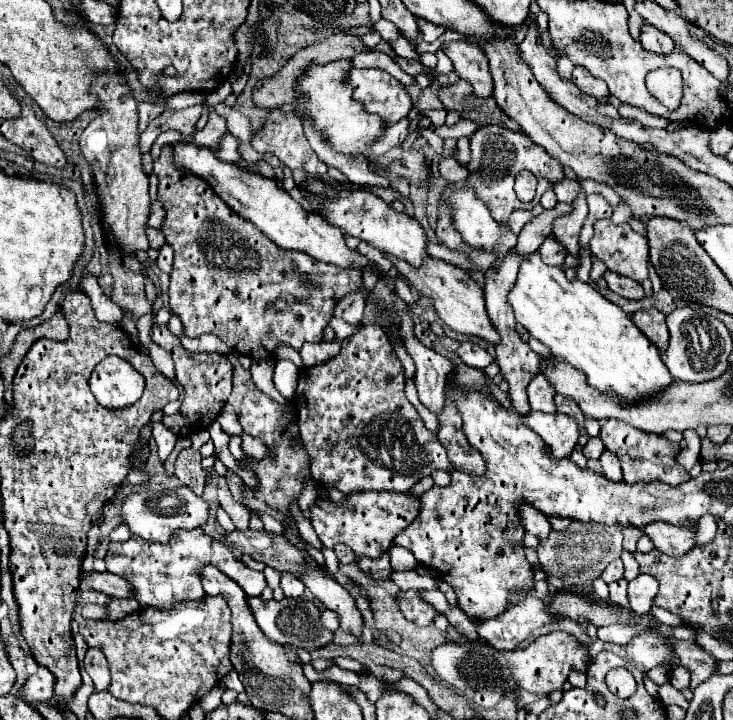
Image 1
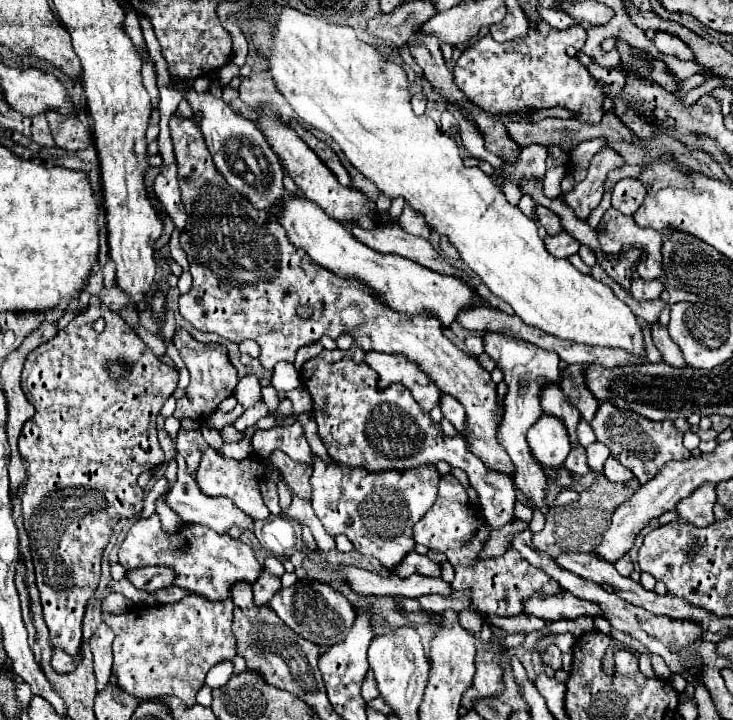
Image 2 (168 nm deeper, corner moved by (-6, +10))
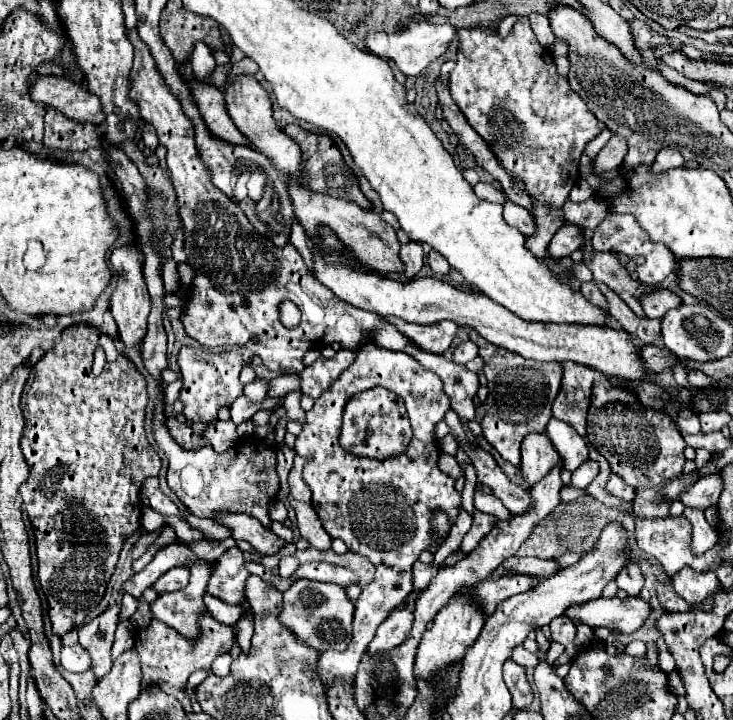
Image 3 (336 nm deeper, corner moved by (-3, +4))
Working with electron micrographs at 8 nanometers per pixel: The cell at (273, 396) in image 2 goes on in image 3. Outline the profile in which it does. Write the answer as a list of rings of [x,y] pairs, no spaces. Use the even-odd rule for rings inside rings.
[[[279,375],[269,381],[267,385],[267,397],[279,397],[283,391],[293,391],[299,387],[299,377],[297,375]]]

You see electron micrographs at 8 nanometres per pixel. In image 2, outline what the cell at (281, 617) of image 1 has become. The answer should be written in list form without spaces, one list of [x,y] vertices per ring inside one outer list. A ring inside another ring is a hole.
[[[298,579],[292,587],[282,587],[270,601],[270,607],[276,611],[276,615],[298,635],[302,635],[308,641],[314,641],[322,649],[332,647],[334,643],[340,643],[346,639],[354,619],[356,611],[350,605],[350,601],[334,591],[330,585],[312,581],[312,579]]]

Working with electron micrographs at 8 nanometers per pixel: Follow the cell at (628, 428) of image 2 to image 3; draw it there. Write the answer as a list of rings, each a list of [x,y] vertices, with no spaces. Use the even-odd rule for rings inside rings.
[[[603,379],[593,385],[587,439],[609,461],[611,471],[635,489],[657,487],[683,471],[685,441],[675,429],[675,423],[667,415],[659,415],[659,411],[643,411],[633,395],[619,391],[619,387],[607,387]]]

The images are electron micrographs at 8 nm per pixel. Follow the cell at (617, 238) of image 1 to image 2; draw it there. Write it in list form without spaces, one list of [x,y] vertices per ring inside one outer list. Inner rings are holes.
[[[610,207],[596,227],[602,251],[606,255],[618,255],[628,247],[642,251],[638,261],[638,275],[646,281],[654,281],[662,275],[662,233],[654,229],[644,229],[614,207]]]

